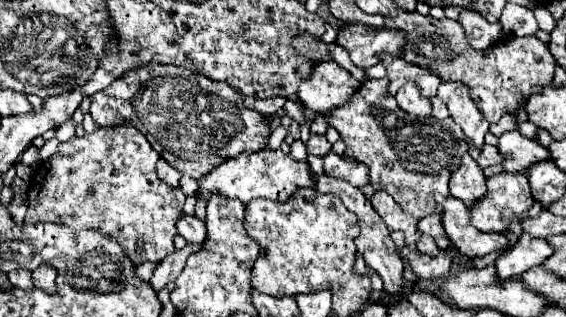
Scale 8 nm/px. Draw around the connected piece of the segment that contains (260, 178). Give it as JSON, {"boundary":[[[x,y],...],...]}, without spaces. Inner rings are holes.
{"boundary":[[[263,149],[251,155],[241,153],[239,157],[227,159],[207,177],[201,177],[197,183],[199,183],[199,189],[197,189],[199,199],[209,201],[211,193],[217,191],[221,197],[239,199],[243,205],[247,205],[253,199],[271,199],[277,203],[287,203],[289,197],[299,187],[313,187],[311,169],[307,161],[295,161],[291,155],[285,155],[283,151],[273,151],[273,149]]]}

